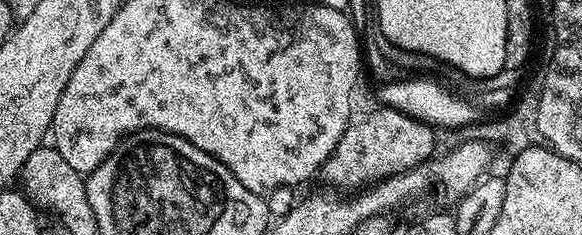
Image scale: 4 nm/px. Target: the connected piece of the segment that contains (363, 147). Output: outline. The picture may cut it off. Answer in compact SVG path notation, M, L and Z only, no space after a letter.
M375 106L364 120L357 120L348 123L333 154L323 163L321 177L323 176L324 182L327 183L324 185L332 189L362 190L374 184L376 180L384 180L408 172L410 168L417 168L436 155L437 132L425 121L382 106Z

